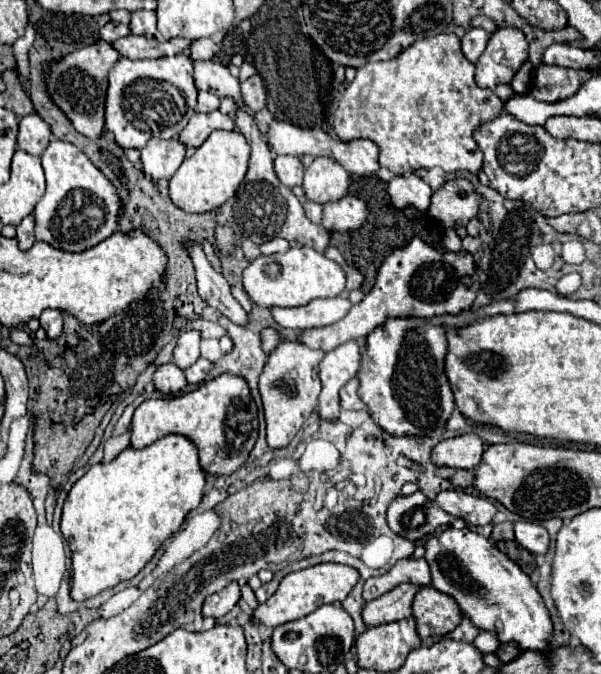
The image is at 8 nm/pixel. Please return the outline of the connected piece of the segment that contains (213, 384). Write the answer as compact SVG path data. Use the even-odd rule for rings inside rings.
M218 375L202 383L198 389L170 397L148 399L132 417L132 447L146 447L168 433L180 433L192 439L200 453L200 465L212 475L230 475L242 467L258 439L258 409L250 395L246 379L240 375Z

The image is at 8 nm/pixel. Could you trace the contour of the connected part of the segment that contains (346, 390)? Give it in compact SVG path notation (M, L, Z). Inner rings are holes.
M350 379L342 389L340 389L340 405L342 409L350 409L350 411L360 411L360 409L366 409L364 401L358 397L356 393L358 389L358 379Z

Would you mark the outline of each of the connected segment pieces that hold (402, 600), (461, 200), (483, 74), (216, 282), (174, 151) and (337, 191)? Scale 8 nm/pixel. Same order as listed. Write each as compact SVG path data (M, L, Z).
M400 583L398 587L384 593L382 597L368 601L362 611L364 623L368 627L374 627L374 625L384 625L412 617L412 601L420 589L422 587L414 583Z
M456 177L432 193L430 215L444 227L466 225L478 213L478 197L480 195L468 179Z
M514 27L498 29L490 37L490 41L488 41L484 53L480 55L480 59L476 61L476 85L494 89L500 83L510 83L514 73L520 69L520 65L526 59L528 59L528 41L526 41L524 33L520 29L514 29Z
M188 243L186 247L188 247L188 253L190 253L194 269L196 269L196 281L198 281L198 293L200 293L200 297L208 305L216 307L222 315L226 315L232 323L236 323L240 327L246 327L248 325L248 313L232 297L228 281L218 271L212 269L212 265L206 259L206 255L204 255L204 251L202 251L200 245Z
M178 137L172 139L150 139L142 149L142 169L152 179L170 179L186 157L184 143Z
M316 157L304 173L306 199L316 203L336 201L346 195L350 185L350 173L336 163L336 159Z

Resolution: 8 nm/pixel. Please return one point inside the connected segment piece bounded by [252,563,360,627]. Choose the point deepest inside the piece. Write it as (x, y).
(299, 593)

